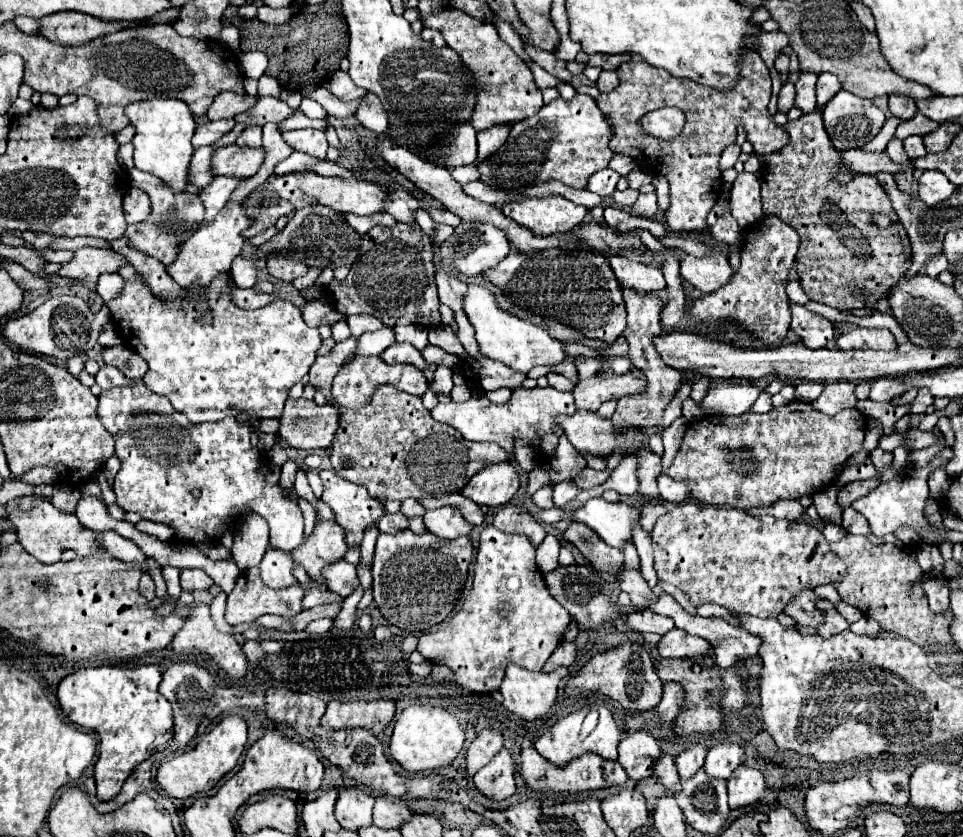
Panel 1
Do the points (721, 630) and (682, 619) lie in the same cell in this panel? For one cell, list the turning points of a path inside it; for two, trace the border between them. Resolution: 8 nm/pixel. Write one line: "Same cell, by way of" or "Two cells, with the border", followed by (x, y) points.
Same cell, by way of (701, 631)

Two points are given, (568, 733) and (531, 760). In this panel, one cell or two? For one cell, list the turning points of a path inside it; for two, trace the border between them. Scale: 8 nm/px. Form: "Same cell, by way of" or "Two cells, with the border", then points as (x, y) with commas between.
Two cells, with the border (533, 745), (553, 767), (558, 768), (567, 767), (569, 763), (572, 763), (572, 760), (580, 759), (585, 755), (598, 755), (604, 760), (617, 761)

